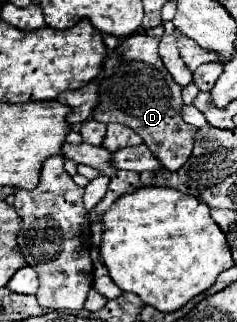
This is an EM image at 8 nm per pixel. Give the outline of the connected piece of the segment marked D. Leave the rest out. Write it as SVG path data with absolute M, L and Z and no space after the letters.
M145 32L127 36L115 50L105 56L105 68L99 86L99 106L93 110L93 118L103 124L123 124L135 130L151 152L161 160L167 170L179 170L193 152L195 126L187 124L181 116L183 100L181 86L165 70L157 54L159 38Z

